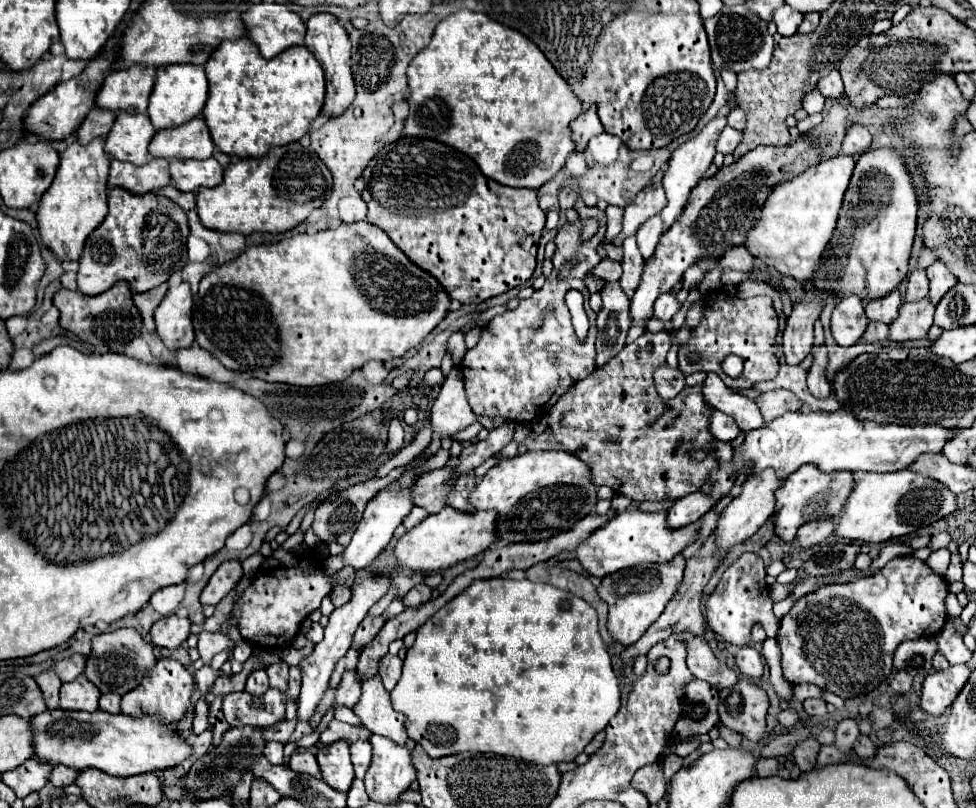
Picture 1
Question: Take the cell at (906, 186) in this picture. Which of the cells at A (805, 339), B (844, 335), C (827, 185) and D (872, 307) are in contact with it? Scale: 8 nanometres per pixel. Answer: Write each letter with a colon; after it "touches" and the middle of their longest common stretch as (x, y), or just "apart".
A: touches (821, 290)
B: touches (853, 294)
C: touches (835, 224)
D: touches (882, 295)

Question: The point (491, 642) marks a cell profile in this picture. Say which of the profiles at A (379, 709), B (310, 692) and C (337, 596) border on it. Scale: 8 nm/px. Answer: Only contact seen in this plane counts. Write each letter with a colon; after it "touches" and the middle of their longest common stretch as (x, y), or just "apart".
A: touches (399, 712)
B: apart
C: apart

